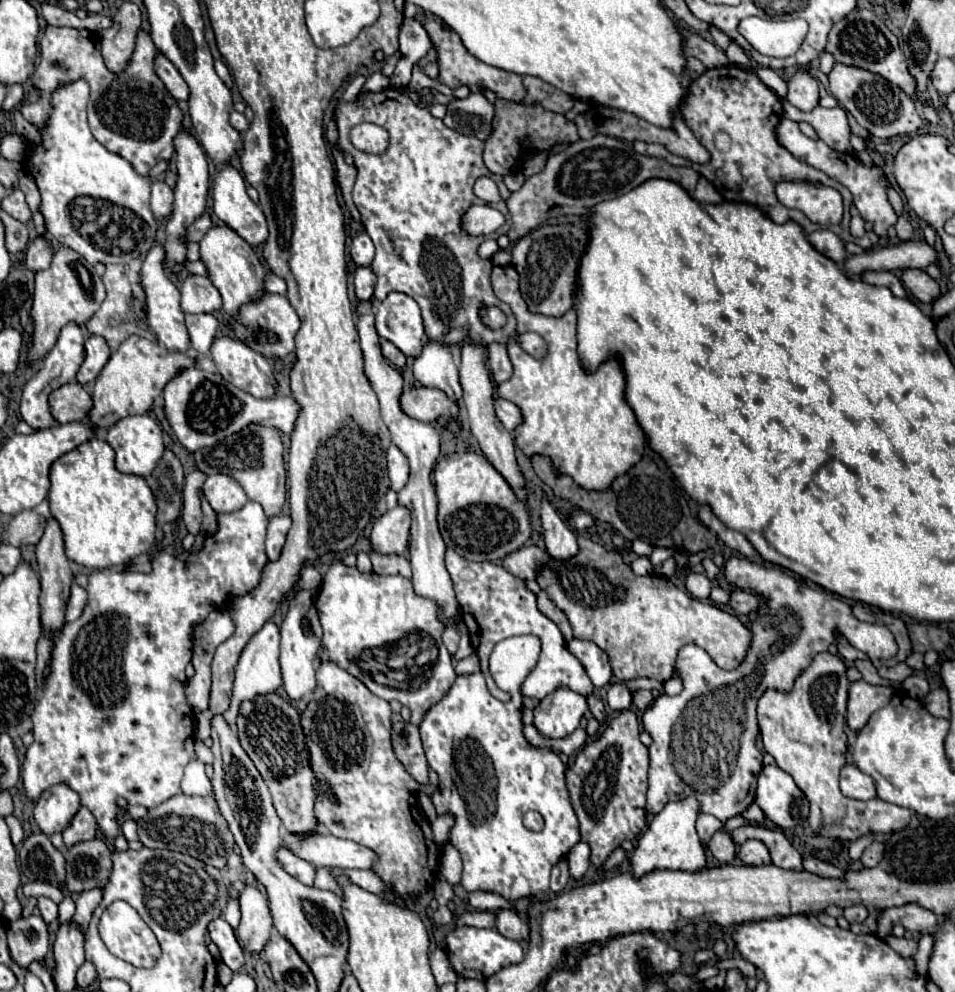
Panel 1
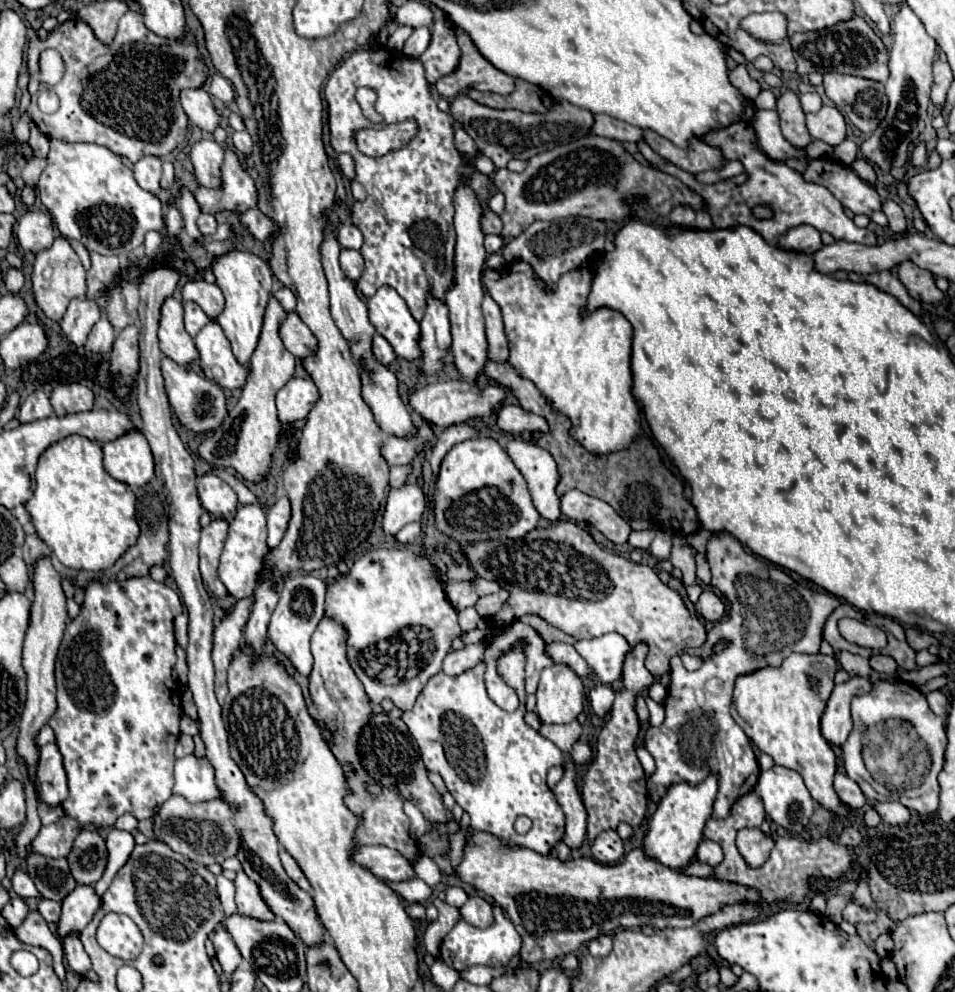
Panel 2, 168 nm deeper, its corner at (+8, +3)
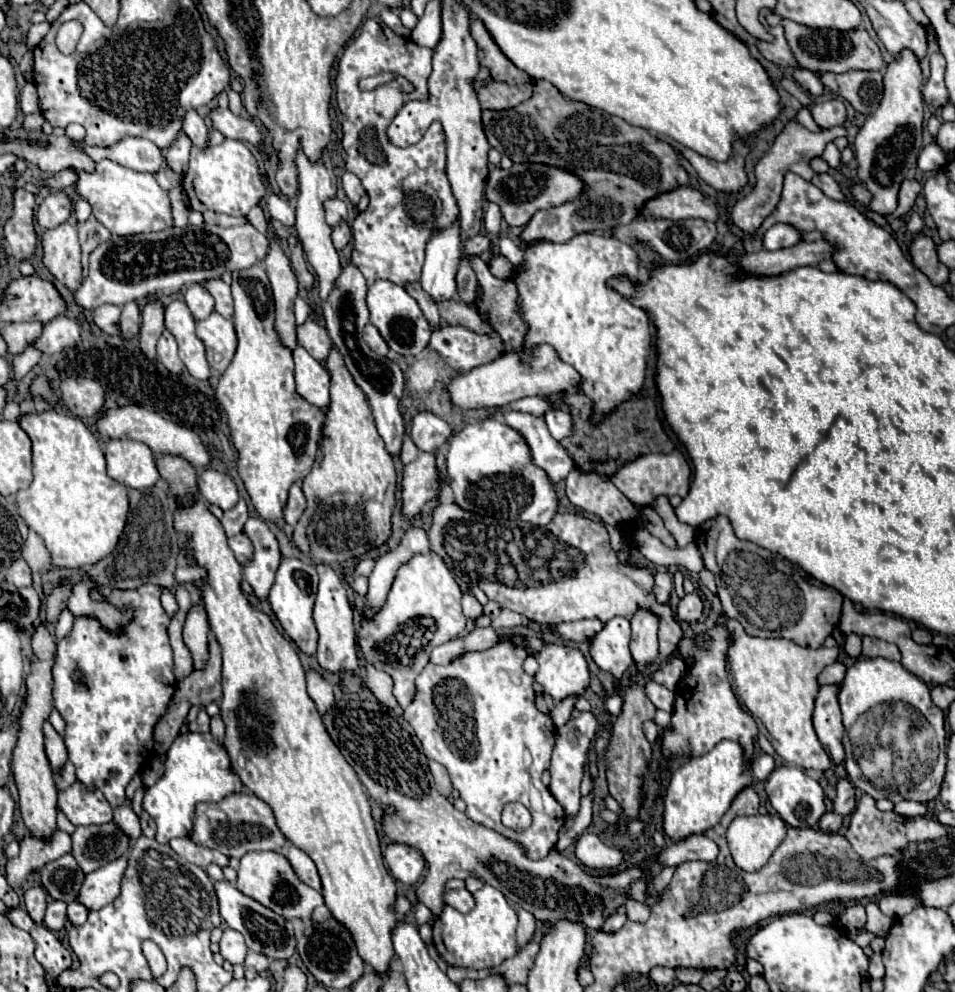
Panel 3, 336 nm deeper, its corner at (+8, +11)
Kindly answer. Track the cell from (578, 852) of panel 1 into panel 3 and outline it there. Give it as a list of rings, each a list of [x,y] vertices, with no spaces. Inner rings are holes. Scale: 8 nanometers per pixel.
[[[582,712],[580,718],[566,722],[558,734],[556,734],[556,746],[554,746],[554,754],[552,754],[552,764],[550,764],[550,792],[552,796],[562,804],[566,816],[576,816],[580,810],[580,780],[582,780],[582,772],[584,772],[584,760],[588,754],[590,744],[596,738],[596,730],[598,730],[598,720],[592,712]]]

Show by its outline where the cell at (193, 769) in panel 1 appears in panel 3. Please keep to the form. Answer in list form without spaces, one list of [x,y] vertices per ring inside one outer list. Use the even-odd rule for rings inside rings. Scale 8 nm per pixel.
[[[188,732],[178,736],[168,750],[164,776],[144,794],[144,810],[158,826],[156,840],[166,844],[174,836],[188,836],[196,802],[220,802],[224,796],[240,792],[242,788],[244,786],[238,776],[230,772],[230,758],[226,750],[214,742],[212,734]]]

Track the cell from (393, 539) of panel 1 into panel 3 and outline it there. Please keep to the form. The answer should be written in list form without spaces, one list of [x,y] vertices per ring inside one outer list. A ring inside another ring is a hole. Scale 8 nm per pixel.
[[[422,452],[414,462],[404,466],[402,474],[402,516],[416,516],[420,508],[438,494],[434,454]]]

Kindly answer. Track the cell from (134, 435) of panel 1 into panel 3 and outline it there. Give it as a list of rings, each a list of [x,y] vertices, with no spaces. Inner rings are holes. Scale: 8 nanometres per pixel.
[[[108,440],[106,448],[108,476],[116,482],[146,490],[158,482],[158,470],[154,464],[152,450],[136,440]]]

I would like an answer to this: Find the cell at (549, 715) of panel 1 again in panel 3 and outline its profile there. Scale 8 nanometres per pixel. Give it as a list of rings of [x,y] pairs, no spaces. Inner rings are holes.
[[[548,644],[538,654],[538,662],[540,668],[536,672],[536,682],[554,702],[562,702],[570,696],[580,696],[588,688],[588,666],[580,650]]]

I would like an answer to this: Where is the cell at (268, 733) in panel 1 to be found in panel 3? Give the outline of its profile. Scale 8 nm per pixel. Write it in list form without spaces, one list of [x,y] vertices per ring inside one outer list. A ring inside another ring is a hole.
[[[202,502],[192,508],[176,508],[174,526],[180,534],[188,536],[188,546],[194,550],[194,564],[208,570],[208,586],[202,590],[204,608],[208,612],[210,630],[216,634],[222,648],[222,720],[226,724],[224,748],[232,760],[236,774],[244,788],[264,800],[276,818],[278,828],[296,848],[306,852],[320,874],[322,896],[332,916],[352,934],[356,950],[364,964],[372,966],[376,974],[386,974],[394,960],[392,930],[400,922],[394,910],[396,884],[384,866],[378,832],[372,818],[372,804],[362,782],[356,778],[352,766],[340,754],[338,746],[326,732],[314,700],[306,690],[306,674],[292,644],[276,630],[270,618],[252,608],[240,592],[242,566],[236,562],[234,552],[226,542],[222,524],[208,512]]]

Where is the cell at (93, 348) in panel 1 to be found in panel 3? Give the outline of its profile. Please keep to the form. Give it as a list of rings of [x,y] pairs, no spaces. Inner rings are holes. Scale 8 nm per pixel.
[[[102,304],[94,310],[94,324],[104,334],[118,334],[118,320],[120,320],[120,308],[112,304]]]

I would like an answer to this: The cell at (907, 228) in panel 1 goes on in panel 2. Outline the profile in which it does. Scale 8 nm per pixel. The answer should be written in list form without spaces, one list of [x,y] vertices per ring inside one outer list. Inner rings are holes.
[[[886,200],[886,202],[882,204],[882,212],[884,212],[886,218],[888,218],[890,230],[894,230],[894,232],[904,232],[904,230],[906,230],[904,212],[902,212],[902,208],[900,208],[894,200]]]

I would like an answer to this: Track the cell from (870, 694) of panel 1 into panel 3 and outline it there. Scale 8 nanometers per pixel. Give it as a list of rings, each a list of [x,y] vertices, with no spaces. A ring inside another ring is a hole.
[[[830,684],[822,686],[816,696],[816,708],[814,708],[814,730],[822,742],[822,746],[828,750],[830,758],[840,764],[844,760],[844,748],[842,748],[842,712],[838,704],[840,686]]]

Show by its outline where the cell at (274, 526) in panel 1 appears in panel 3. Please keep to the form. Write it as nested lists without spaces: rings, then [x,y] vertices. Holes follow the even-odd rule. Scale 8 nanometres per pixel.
[[[294,484],[294,486],[290,488],[288,502],[286,502],[284,514],[282,514],[282,518],[284,518],[284,522],[286,522],[288,528],[294,528],[296,520],[298,520],[300,514],[304,512],[304,506],[306,506],[306,498],[304,498],[304,494],[302,494],[302,490],[300,490],[300,484]]]

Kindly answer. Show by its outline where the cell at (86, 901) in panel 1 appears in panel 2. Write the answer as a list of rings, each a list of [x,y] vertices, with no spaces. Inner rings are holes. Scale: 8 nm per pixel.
[[[112,828],[106,834],[106,846],[108,846],[108,866],[106,866],[104,876],[94,884],[94,888],[96,888],[98,894],[104,894],[108,890],[108,886],[112,884],[116,872],[124,866],[124,862],[132,854],[136,842],[134,842],[134,838],[132,838],[130,832]]]

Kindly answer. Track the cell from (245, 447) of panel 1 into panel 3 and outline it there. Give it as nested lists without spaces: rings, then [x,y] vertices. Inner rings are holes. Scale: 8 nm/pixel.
[[[272,244],[270,252],[264,260],[264,268],[272,282],[274,306],[276,306],[276,322],[274,330],[282,346],[294,350],[296,348],[296,322],[294,322],[294,298],[298,294],[298,282],[290,268],[290,260],[284,254],[280,244]]]

